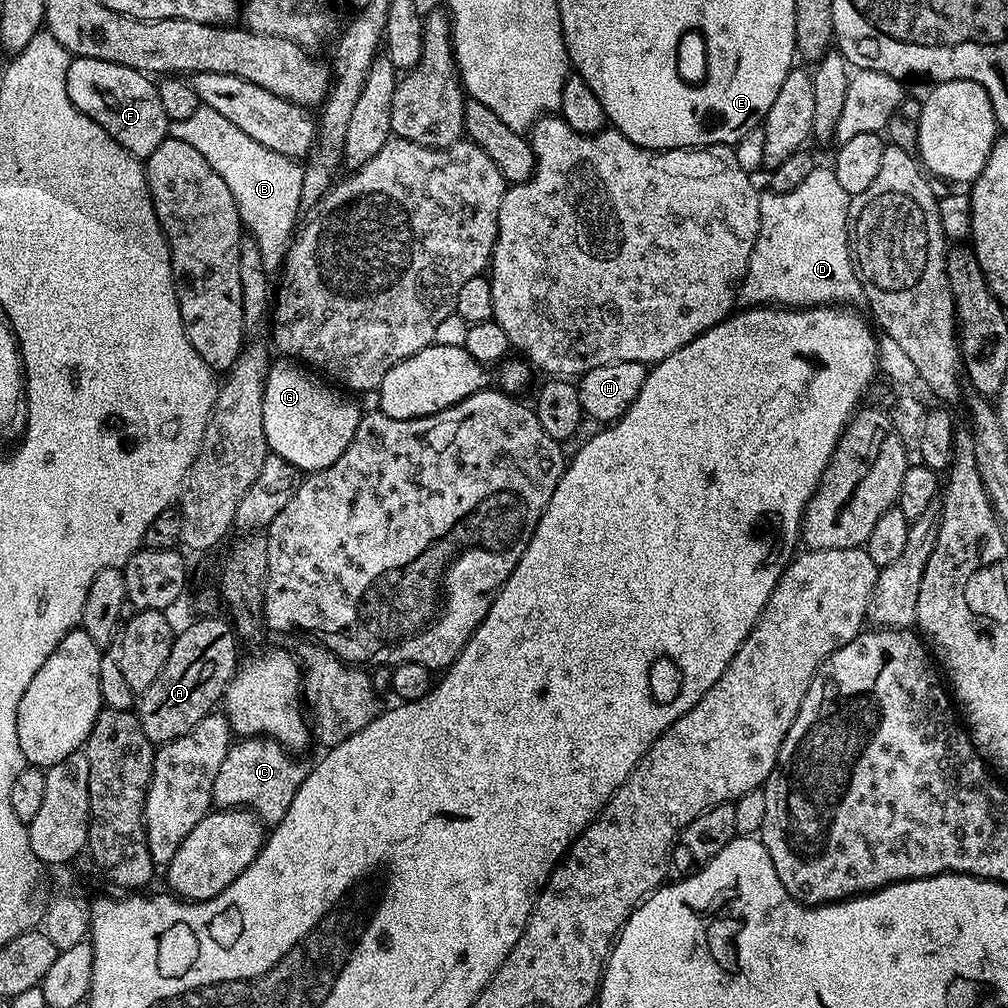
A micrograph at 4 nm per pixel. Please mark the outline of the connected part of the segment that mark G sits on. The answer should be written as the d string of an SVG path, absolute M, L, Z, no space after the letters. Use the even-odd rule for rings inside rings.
M285 356L276 359L268 367L263 394L263 429L266 432L268 449L273 455L285 458L301 472L311 474L325 469L341 457L343 450L353 440L362 410L346 396L347 393L320 379L305 365Z

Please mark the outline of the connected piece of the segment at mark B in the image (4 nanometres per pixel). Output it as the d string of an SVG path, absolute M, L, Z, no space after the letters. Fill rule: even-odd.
M204 105L189 118L171 121L169 137L194 147L226 183L239 207L241 225L258 242L264 268L269 274L275 273L283 265L294 234L294 222L302 208L303 165L293 157L262 146L234 122Z

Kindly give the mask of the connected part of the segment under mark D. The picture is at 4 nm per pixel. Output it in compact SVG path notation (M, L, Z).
M818 166L789 192L765 191L760 197L760 229L750 254L748 272L738 289L738 300L744 306L791 306L810 308L829 302L847 302L852 306L865 303L864 291L856 277L850 251L850 198L838 183L831 167Z

